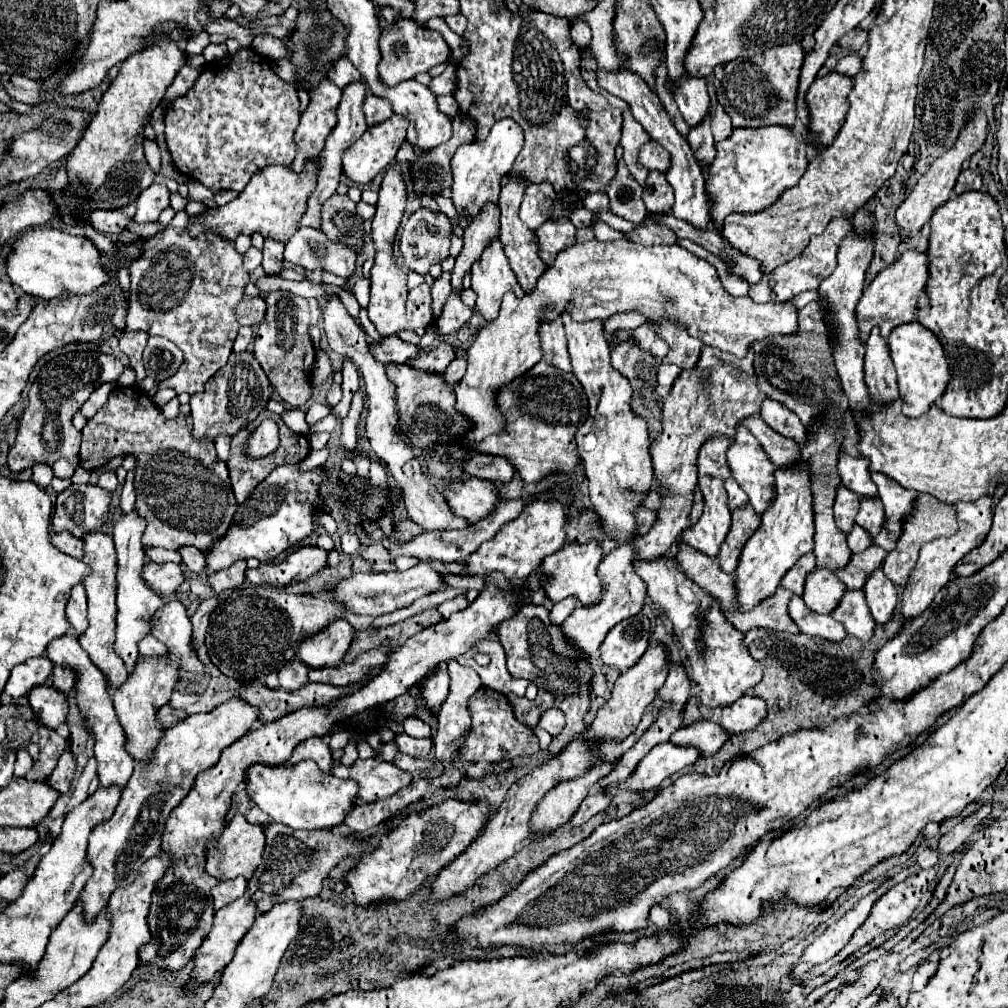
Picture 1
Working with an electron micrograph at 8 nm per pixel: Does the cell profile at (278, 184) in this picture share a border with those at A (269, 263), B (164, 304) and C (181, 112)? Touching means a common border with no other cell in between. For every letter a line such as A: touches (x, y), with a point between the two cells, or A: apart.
A: touches (276, 239)
B: touches (208, 231)
C: touches (259, 170)

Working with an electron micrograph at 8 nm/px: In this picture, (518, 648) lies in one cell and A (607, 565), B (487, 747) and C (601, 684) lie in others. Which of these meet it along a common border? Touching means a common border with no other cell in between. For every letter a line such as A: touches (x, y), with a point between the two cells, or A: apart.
A: touches (564, 634)
B: touches (515, 714)
C: touches (591, 678)

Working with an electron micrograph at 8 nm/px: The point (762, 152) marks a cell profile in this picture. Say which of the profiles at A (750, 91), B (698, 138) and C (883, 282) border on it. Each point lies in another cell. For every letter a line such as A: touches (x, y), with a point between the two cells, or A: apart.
A: touches (765, 126)
B: touches (715, 153)
C: apart

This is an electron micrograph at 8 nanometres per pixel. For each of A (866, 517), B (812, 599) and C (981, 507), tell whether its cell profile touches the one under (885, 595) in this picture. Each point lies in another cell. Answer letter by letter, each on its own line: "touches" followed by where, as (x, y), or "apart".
A: apart
B: apart
C: touches (899, 597)

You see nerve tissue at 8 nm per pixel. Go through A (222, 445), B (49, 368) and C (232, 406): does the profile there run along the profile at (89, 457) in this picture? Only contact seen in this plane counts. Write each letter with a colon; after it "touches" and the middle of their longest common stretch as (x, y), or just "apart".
A: touches (217, 454)
B: touches (80, 448)
C: touches (194, 436)

